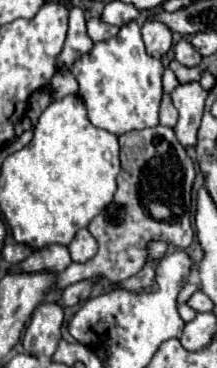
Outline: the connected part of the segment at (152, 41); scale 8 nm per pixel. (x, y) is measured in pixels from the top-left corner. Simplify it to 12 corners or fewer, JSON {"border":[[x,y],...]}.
{"border":[[159,20],[141,28],[145,48],[153,58],[167,54],[171,30]]}

